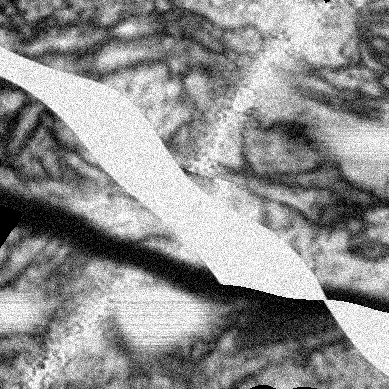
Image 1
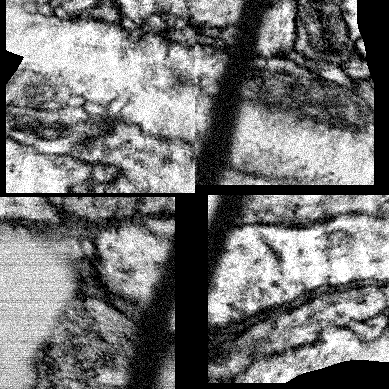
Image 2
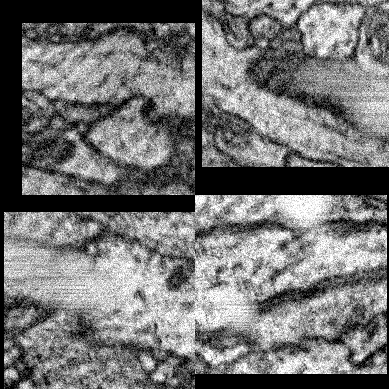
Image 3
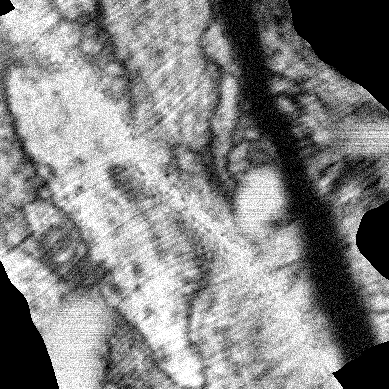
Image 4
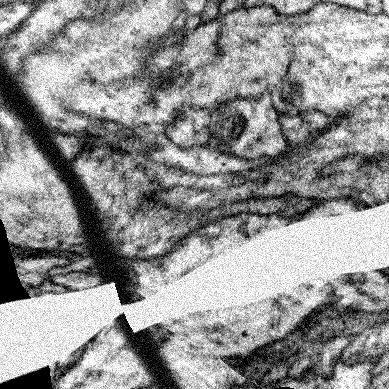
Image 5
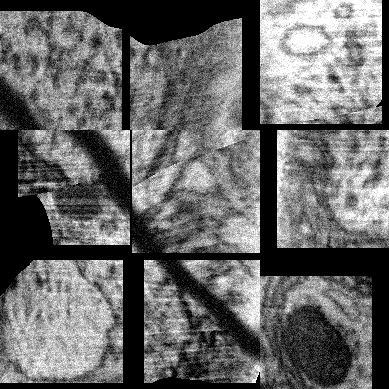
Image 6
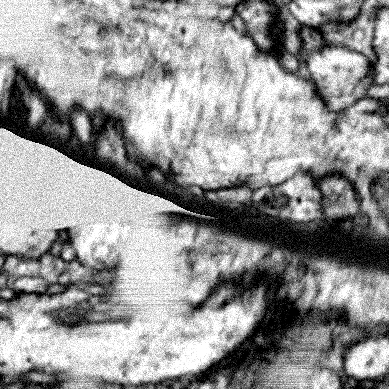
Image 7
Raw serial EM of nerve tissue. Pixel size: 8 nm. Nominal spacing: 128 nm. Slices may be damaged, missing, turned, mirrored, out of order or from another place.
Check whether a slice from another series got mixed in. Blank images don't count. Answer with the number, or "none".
6

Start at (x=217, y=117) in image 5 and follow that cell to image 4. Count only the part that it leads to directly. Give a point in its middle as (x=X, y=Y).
(x=279, y=221)

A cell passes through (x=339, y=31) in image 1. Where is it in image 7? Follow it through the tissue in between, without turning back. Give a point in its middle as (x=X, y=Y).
(x=343, y=74)

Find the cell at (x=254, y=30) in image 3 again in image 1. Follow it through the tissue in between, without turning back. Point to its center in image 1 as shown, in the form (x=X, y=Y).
(x=248, y=42)

